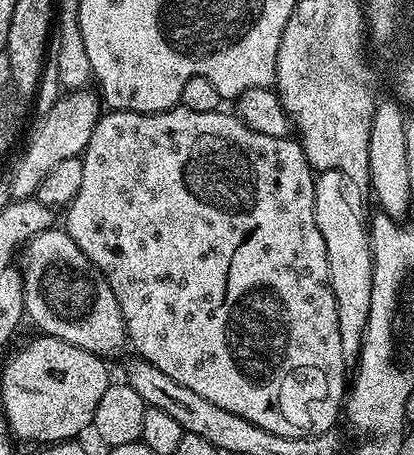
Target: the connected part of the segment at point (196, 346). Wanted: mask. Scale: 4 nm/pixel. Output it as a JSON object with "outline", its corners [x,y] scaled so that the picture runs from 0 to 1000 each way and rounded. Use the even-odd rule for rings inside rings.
{"outline":[[[423,235],[394,248],[331,248],[329,244],[256,244],[239,255],[232,279],[222,288],[222,305],[213,305],[208,334],[196,343],[203,358],[203,396],[193,400],[193,420],[169,444],[159,468],[155,505],[179,527],[184,543],[222,569],[222,578],[251,604],[261,631],[271,631],[271,648],[280,648],[280,666],[290,666],[295,699],[304,712],[304,738],[312,756],[341,791],[367,798],[406,833],[425,833],[444,851],[473,859],[502,886],[522,886],[522,895],[541,895],[541,903],[560,903],[560,912],[580,912],[599,921],[618,938],[638,947],[657,947],[657,956],[686,956],[688,960],[761,960],[783,947],[809,941],[821,925],[821,910],[831,899],[831,875],[841,862],[841,804],[831,798],[831,771],[821,763],[821,710],[812,710],[812,657],[802,648],[802,631],[792,613],[792,569],[783,552],[783,523],[773,519],[773,499],[763,499],[763,473],[758,470],[758,391],[749,363],[739,356],[739,343],[727,316],[700,301],[659,301],[657,297],[628,297],[628,288],[609,288],[589,268],[577,266],[572,255],[556,257],[543,244],[522,248],[476,248],[437,235]]]}

